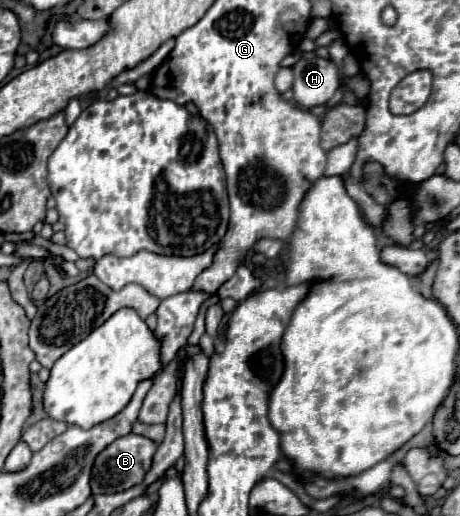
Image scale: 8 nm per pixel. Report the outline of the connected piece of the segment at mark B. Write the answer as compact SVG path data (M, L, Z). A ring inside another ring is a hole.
M130 433L124 435L120 439L116 439L112 445L108 445L96 459L94 467L92 467L92 493L118 493L118 491L126 491L134 485L140 485L146 477L146 473L152 467L152 457L156 453L158 445L142 435Z

